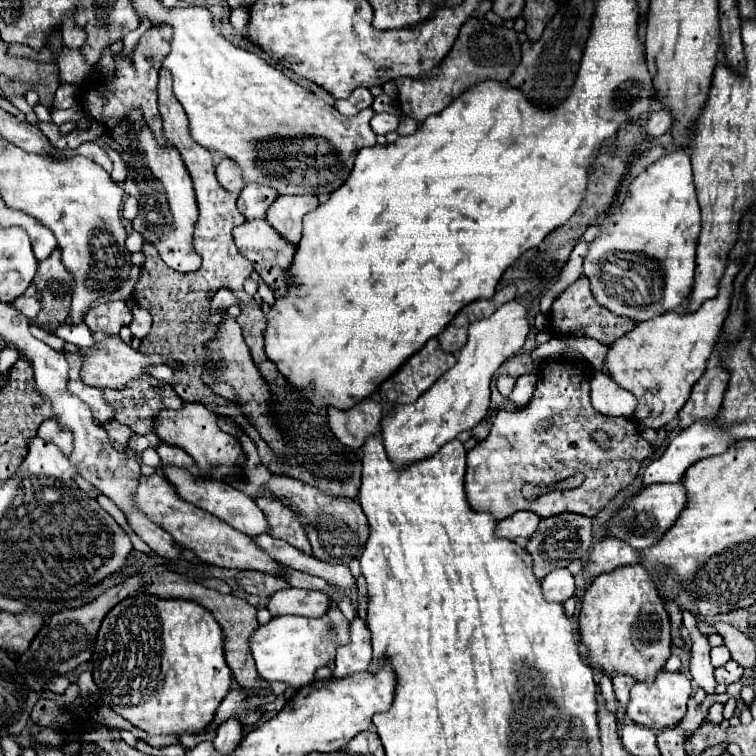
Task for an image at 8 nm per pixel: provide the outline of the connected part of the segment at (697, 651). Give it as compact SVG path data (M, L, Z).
M682 608L682 616L684 616L684 626L688 628L690 632L690 638L692 638L692 660L690 660L690 674L692 674L692 680L704 688L708 694L714 694L714 686L716 686L716 680L714 680L714 668L710 664L710 646L708 646L708 640L700 634L698 630L698 624L696 624L696 616Z

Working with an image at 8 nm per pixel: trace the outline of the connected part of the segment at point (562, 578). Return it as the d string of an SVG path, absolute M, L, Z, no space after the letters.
M556 568L542 580L542 592L546 600L566 602L574 594L574 576L568 568Z

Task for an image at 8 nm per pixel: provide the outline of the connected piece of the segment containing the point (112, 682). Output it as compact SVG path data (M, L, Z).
M148 592L124 598L106 614L90 662L102 702L146 734L202 734L232 682L224 660L224 634L212 612L192 600L160 598Z

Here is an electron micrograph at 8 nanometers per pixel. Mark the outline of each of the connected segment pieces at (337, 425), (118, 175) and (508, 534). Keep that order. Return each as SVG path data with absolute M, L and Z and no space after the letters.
M364 398L362 402L354 404L348 410L340 410L334 406L328 406L328 424L330 430L336 434L336 438L358 452L364 444L364 438L368 434L380 432L380 418L382 408L374 398Z
M104 147L104 150L113 163L111 178L116 182L125 181L128 174L128 168L126 168L126 164L124 164L124 161L122 160L120 154L110 147Z
M520 510L504 520L500 520L496 528L496 536L502 538L518 538L518 536L532 536L540 524L540 516L532 510Z

